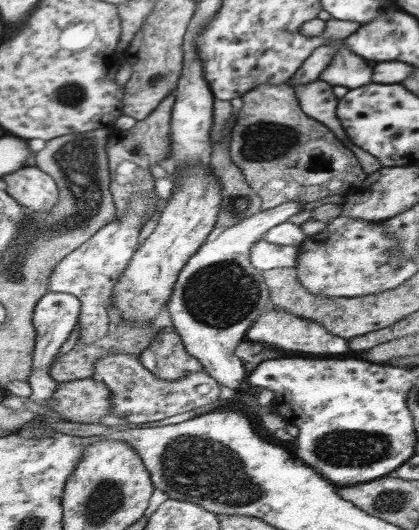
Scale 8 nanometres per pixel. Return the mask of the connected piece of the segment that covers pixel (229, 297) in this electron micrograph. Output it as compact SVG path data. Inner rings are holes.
M292 200L290 203L281 203L278 207L261 209L258 214L218 232L214 240L200 246L198 253L190 258L176 282L172 300L166 307L166 312L171 314L173 327L183 337L187 350L200 360L202 369L227 391L236 389L240 380L246 376L244 363L234 355L234 348L244 340L245 333L259 313L270 306L269 292L263 277L249 262L250 244L260 239L268 229L287 222L290 216L301 211L302 204L298 200Z

